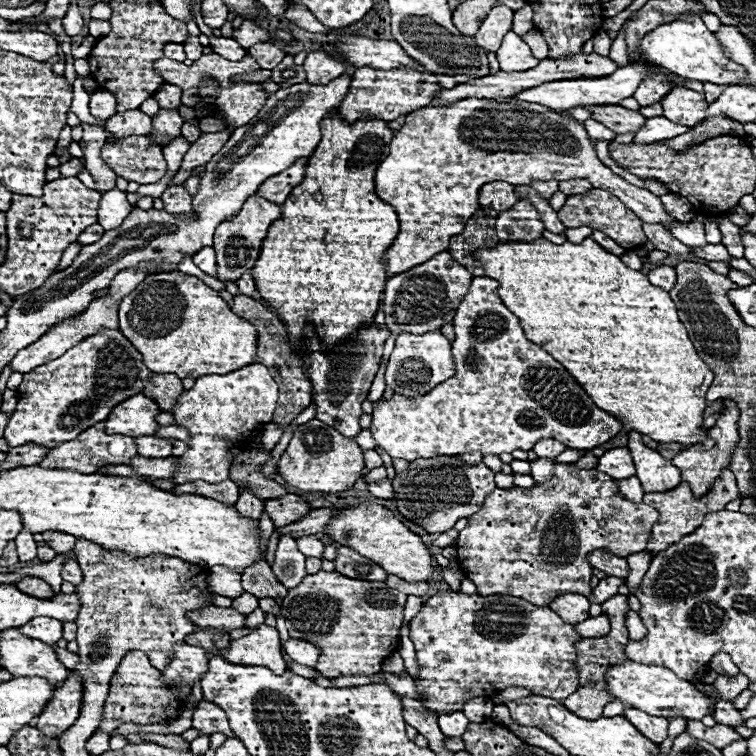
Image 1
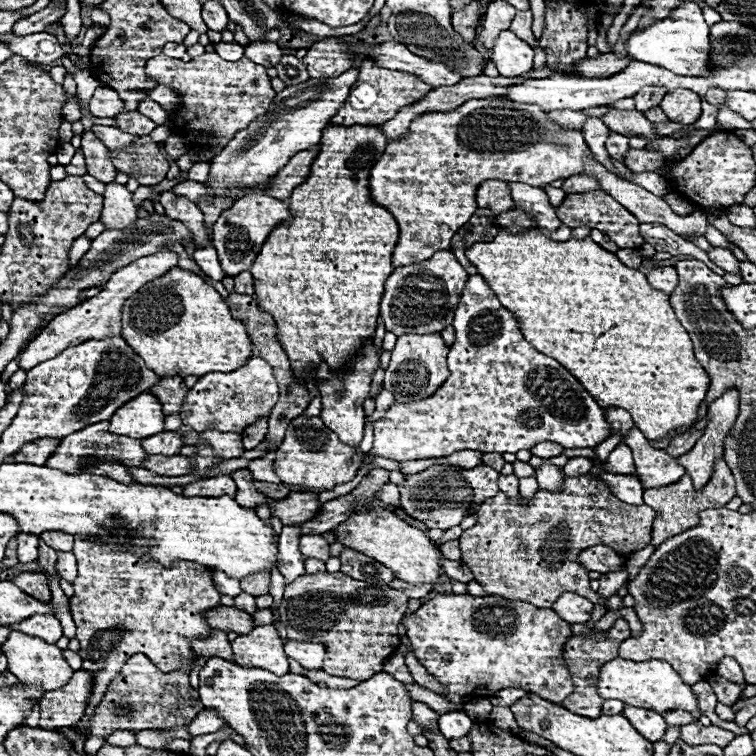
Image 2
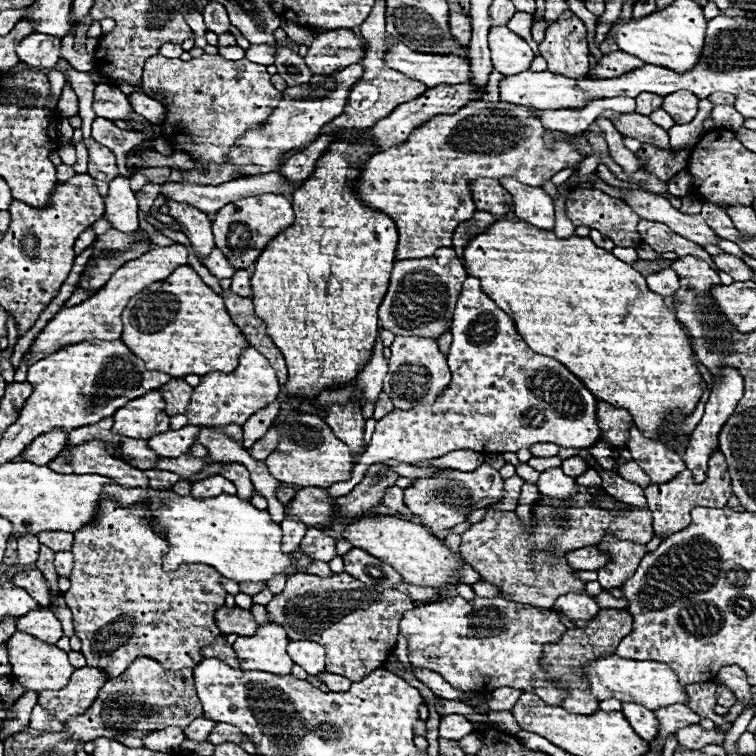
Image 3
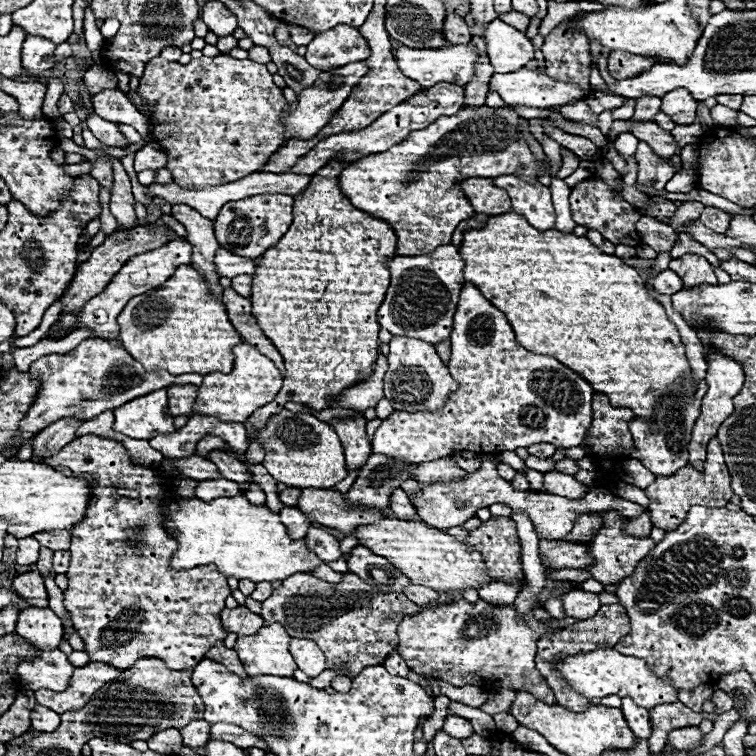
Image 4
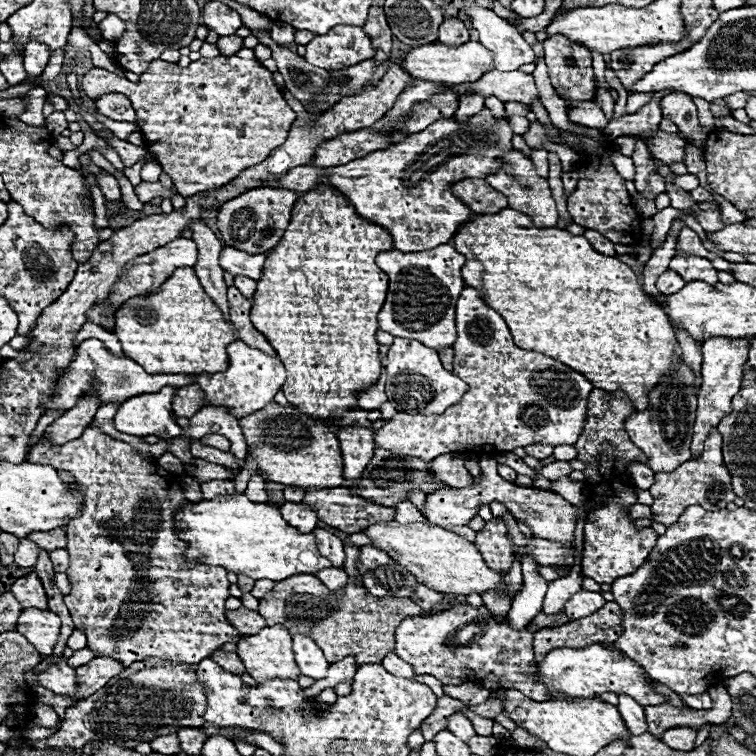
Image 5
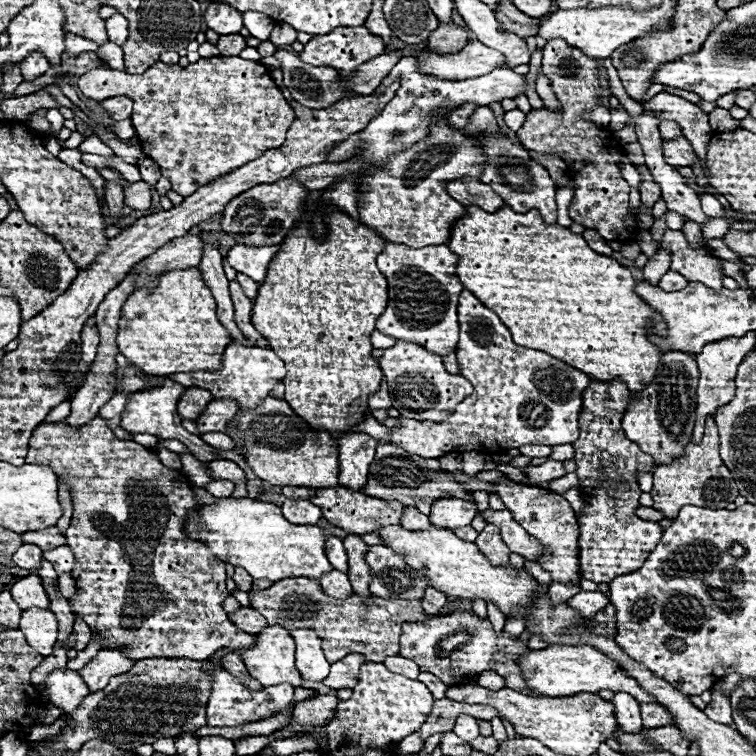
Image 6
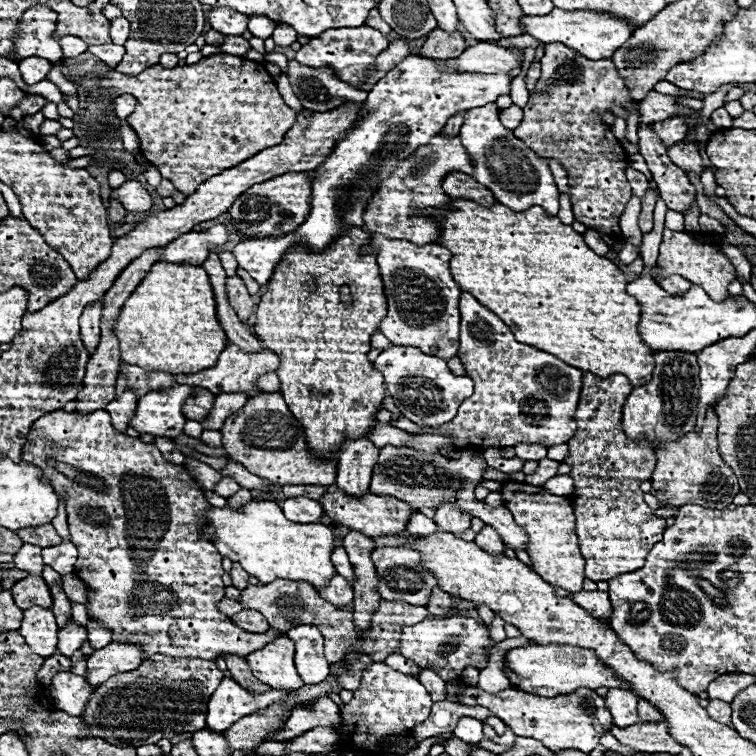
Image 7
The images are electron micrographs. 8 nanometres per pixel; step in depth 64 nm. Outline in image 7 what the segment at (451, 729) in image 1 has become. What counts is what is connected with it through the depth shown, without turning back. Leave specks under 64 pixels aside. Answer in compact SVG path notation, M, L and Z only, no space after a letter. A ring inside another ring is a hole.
M464 716L464 718L460 718L460 722L458 722L456 730L454 730L454 736L458 736L460 740L464 740L468 744L478 744L484 738L482 722L476 720L476 718Z

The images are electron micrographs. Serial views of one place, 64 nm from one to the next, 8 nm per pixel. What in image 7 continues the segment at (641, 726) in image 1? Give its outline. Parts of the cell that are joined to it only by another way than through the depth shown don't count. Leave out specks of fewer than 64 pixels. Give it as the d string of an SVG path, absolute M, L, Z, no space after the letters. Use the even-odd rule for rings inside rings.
M610 688L606 696L606 706L612 712L612 720L618 728L628 728L640 722L638 718L638 696L632 692L620 690L620 688Z

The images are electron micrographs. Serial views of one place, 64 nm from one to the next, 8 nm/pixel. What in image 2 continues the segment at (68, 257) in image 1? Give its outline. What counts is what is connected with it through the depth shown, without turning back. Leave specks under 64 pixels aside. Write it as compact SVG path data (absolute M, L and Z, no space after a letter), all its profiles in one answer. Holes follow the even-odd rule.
M80 236L80 238L72 244L72 248L70 248L70 260L68 260L68 266L76 266L78 260L88 252L88 248L90 248L90 240L84 238L84 236Z

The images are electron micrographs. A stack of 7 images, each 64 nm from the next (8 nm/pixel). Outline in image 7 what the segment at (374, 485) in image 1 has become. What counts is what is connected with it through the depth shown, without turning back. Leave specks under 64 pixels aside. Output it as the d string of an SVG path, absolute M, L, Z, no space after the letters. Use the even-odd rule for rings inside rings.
M414 512L414 514L408 518L406 530L408 530L410 534L420 534L420 536L424 536L424 534L434 534L434 532L438 532L438 526L434 524L434 520L426 518L424 514Z

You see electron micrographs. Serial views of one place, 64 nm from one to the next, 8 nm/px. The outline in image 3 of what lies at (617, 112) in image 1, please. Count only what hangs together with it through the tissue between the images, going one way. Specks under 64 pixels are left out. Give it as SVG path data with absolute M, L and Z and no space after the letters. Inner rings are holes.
M630 112L630 114L620 114L618 118L610 118L610 122L620 134L628 138L636 138L640 142L648 142L658 148L670 148L668 132L664 128L658 128L658 124L654 124L648 116Z

